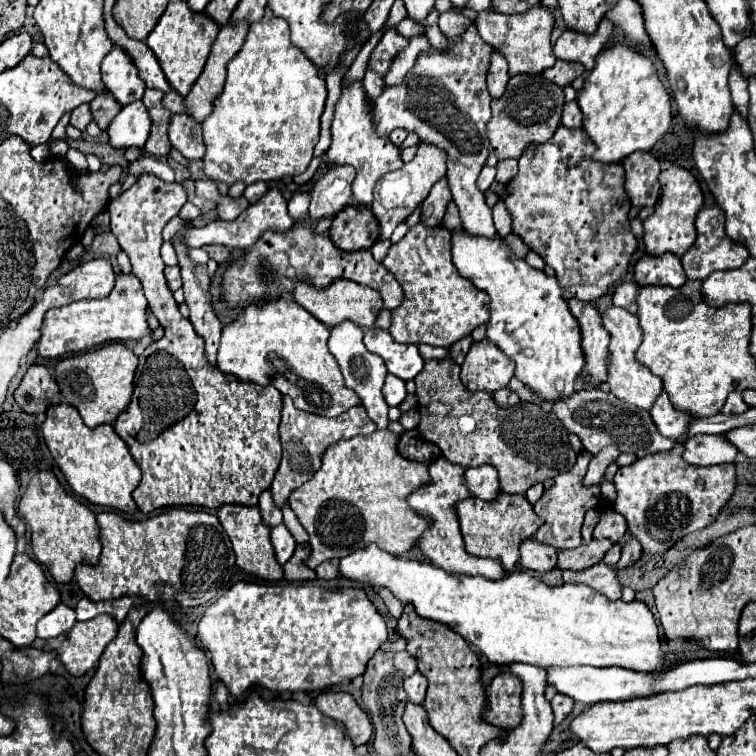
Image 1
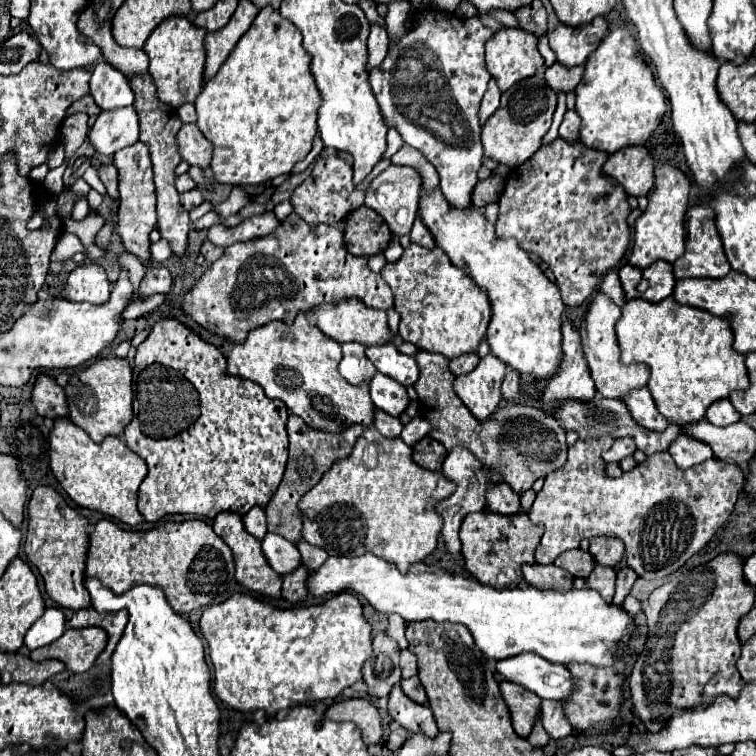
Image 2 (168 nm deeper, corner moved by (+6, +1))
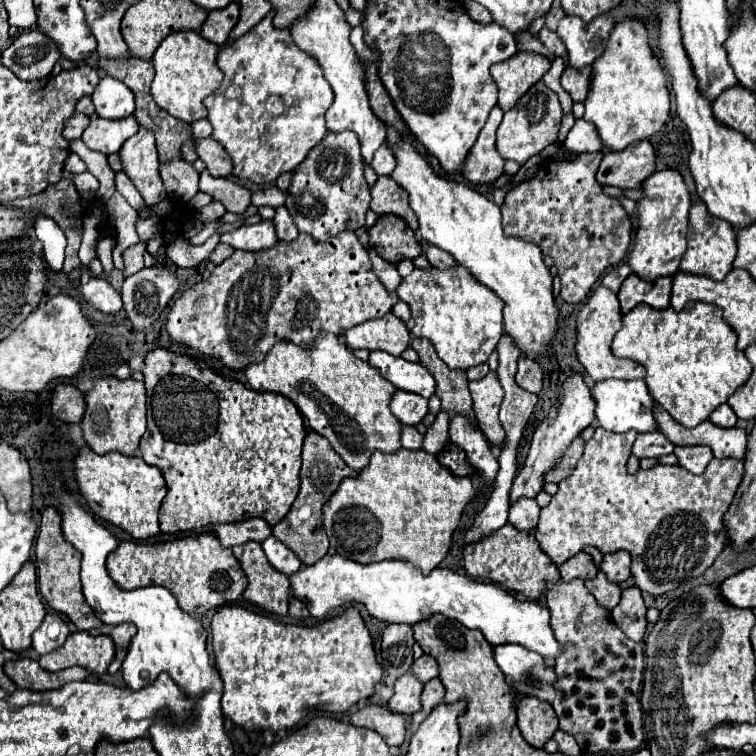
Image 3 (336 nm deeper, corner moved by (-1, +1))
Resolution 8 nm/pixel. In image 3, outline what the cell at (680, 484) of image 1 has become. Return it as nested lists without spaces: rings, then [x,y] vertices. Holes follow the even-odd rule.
[[[597,426],[593,438],[585,444],[583,456],[581,456],[579,464],[575,466],[573,474],[559,482],[559,490],[557,490],[557,494],[551,498],[549,506],[541,508],[541,516],[539,516],[539,522],[537,522],[537,534],[539,534],[539,544],[541,544],[541,548],[551,556],[551,560],[553,560],[557,566],[563,564],[565,560],[569,560],[571,556],[575,556],[583,546],[589,546],[589,544],[595,546],[595,548],[599,548],[603,554],[615,552],[615,550],[621,550],[621,548],[627,550],[627,552],[631,554],[631,558],[633,558],[633,578],[635,578],[635,584],[637,584],[643,592],[649,592],[649,594],[659,596],[659,594],[665,594],[665,592],[673,590],[679,582],[683,582],[683,580],[687,580],[687,578],[697,578],[697,576],[701,576],[701,574],[713,564],[713,560],[717,558],[717,554],[723,550],[723,546],[725,546],[725,542],[727,542],[727,536],[725,536],[727,532],[725,532],[725,524],[723,524],[723,514],[725,514],[727,508],[731,506],[731,502],[733,502],[733,498],[735,498],[735,492],[737,492],[737,486],[739,486],[739,482],[741,482],[741,478],[743,478],[743,462],[741,462],[741,460],[733,460],[733,458],[723,458],[723,460],[713,458],[713,460],[709,462],[709,468],[707,468],[701,476],[695,476],[695,474],[687,472],[687,470],[685,470],[683,466],[679,466],[679,464],[675,464],[675,466],[663,466],[663,464],[659,464],[659,466],[655,466],[655,468],[637,470],[635,474],[629,474],[625,466],[627,466],[627,458],[631,456],[631,446],[633,446],[635,436],[637,436],[637,432],[617,434],[617,432],[609,432],[609,430]]]

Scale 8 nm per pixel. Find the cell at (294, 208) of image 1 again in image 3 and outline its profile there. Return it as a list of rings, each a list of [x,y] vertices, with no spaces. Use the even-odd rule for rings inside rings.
[[[283,206],[277,208],[277,214],[275,214],[273,222],[275,222],[275,228],[277,228],[279,240],[293,240],[293,238],[297,238],[299,230],[297,230],[291,214]]]

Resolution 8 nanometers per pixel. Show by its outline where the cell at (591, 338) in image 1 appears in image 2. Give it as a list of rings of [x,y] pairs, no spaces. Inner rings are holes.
[[[566,320],[562,324],[562,364],[544,388],[542,410],[552,414],[566,400],[590,402],[594,394],[596,388],[582,354],[580,332]]]

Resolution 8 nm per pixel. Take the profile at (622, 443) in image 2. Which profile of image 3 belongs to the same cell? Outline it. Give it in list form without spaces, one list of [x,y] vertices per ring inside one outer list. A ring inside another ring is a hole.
[[[647,432],[639,434],[633,444],[633,454],[637,458],[659,458],[663,454],[673,452],[673,444],[661,432]]]

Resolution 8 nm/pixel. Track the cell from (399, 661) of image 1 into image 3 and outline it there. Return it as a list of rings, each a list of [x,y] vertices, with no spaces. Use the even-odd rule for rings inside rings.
[[[423,654],[421,658],[417,658],[417,660],[413,662],[413,666],[411,666],[411,672],[413,672],[419,680],[423,680],[423,682],[429,682],[431,678],[435,678],[435,676],[439,674],[437,662],[435,662],[429,654]]]

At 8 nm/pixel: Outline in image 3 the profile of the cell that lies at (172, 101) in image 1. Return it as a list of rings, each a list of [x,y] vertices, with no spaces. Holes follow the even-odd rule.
[[[197,120],[191,124],[191,128],[193,128],[195,138],[207,138],[207,136],[211,136],[211,130],[213,130],[209,120]]]

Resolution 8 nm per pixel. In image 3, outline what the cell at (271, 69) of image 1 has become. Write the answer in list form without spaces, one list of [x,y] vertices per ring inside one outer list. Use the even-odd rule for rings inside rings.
[[[271,10],[253,32],[247,32],[241,40],[227,44],[221,48],[217,66],[223,72],[221,88],[205,98],[207,120],[213,126],[211,138],[223,144],[233,162],[233,176],[241,180],[251,180],[255,184],[271,184],[283,172],[295,170],[309,150],[317,146],[325,136],[325,112],[333,104],[333,90],[323,76],[321,64],[301,48],[293,44],[293,38],[287,28],[273,26],[275,12]]]

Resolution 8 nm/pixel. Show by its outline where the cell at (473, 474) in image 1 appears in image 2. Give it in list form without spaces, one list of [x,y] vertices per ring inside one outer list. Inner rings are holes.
[[[488,482],[486,490],[486,504],[492,512],[502,516],[514,516],[522,512],[520,508],[520,496],[514,494],[514,490],[508,484],[492,484]]]

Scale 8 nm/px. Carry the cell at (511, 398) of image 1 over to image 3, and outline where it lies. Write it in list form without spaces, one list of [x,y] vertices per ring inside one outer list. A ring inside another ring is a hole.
[[[519,356],[519,368],[515,380],[521,388],[537,394],[543,386],[543,370],[535,360],[529,360],[527,356]]]

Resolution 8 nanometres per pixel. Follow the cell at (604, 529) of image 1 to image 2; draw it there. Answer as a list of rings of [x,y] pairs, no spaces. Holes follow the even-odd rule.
[[[598,536],[598,538],[590,540],[590,550],[588,552],[594,554],[596,564],[614,568],[622,560],[622,556],[624,556],[624,544],[620,544],[618,538]]]

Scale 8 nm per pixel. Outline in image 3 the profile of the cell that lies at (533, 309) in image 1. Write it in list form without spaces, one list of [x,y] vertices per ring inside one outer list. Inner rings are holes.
[[[403,138],[403,146],[393,146],[393,152],[397,166],[389,176],[409,192],[409,204],[419,218],[421,238],[449,252],[457,264],[467,266],[481,284],[505,302],[505,334],[515,342],[521,354],[533,360],[547,354],[559,334],[559,306],[541,250],[531,242],[505,236],[499,206],[489,196],[465,184],[439,178],[407,138]]]

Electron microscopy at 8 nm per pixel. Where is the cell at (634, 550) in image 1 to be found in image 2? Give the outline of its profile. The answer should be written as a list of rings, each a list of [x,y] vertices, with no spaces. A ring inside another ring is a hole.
[[[628,566],[618,572],[618,578],[616,578],[616,594],[614,594],[614,600],[612,600],[614,604],[620,604],[620,606],[624,604],[624,598],[630,594],[636,578],[638,578],[636,572],[630,570]]]

